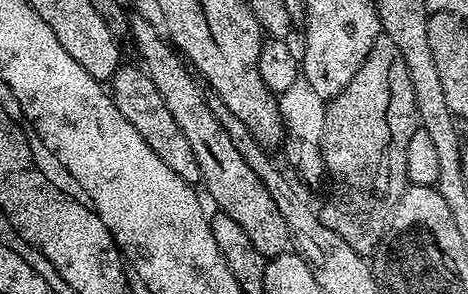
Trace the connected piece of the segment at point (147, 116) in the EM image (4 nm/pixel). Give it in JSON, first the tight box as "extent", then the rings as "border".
{"extent":[111,63,200,186],"border":[[[122,63],[113,73],[111,96],[115,107],[123,111],[123,119],[127,119],[127,123],[131,123],[131,127],[135,127],[135,131],[139,131],[143,139],[147,139],[147,147],[151,147],[151,151],[155,151],[155,155],[159,155],[159,159],[163,159],[163,163],[167,163],[167,167],[171,167],[171,171],[179,175],[179,179],[183,179],[188,185],[200,186],[199,159],[195,159],[195,150],[191,148],[191,143],[187,143],[187,135],[179,131],[179,123],[175,123],[171,111],[167,111],[163,95],[159,95],[159,90],[155,88],[155,83],[151,83],[144,68],[134,65]]]}

